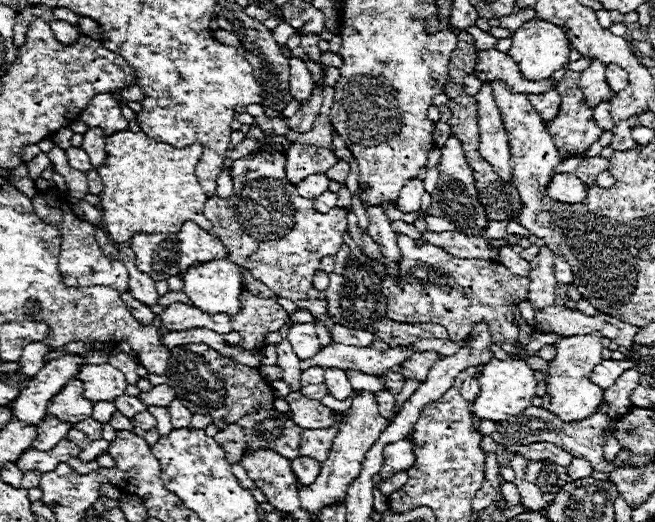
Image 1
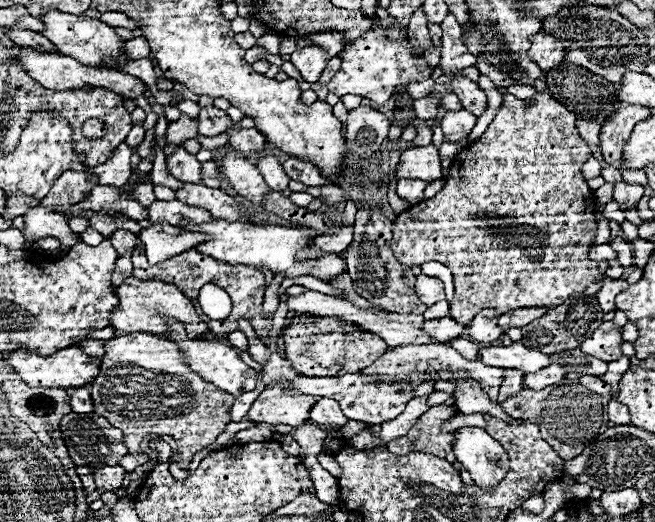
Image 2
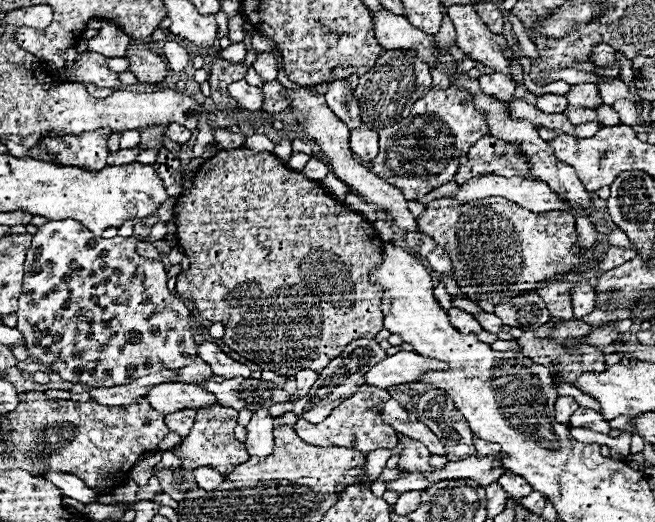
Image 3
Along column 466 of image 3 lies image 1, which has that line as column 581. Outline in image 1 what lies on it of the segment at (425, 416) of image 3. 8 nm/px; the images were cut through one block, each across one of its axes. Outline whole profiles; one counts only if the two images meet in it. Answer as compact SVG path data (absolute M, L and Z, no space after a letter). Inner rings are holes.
M602 404L596 414L592 414L590 418L582 420L582 422L562 422L556 414L552 414L550 410L542 410L542 408L536 408L536 406L530 406L530 410L524 410L522 414L518 414L518 418L510 418L510 422L504 422L500 424L500 432L506 440L506 444L534 444L534 442L552 442L556 444L558 448L566 450L568 454L572 456L582 456L586 458L594 470L600 470L600 472L612 472L616 466L612 466L610 462L606 464L602 460L602 444L606 440L608 434L604 434L604 430L610 434L612 430L608 430L608 420L606 420L606 406Z

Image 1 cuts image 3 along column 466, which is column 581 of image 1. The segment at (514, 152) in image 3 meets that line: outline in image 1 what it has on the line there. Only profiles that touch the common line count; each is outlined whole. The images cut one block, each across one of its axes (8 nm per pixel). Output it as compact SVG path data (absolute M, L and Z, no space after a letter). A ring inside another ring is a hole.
M580 154L580 156L584 156L584 160L580 162L576 174L578 178L582 178L584 184L594 184L596 176L608 168L608 160L600 156L586 156L586 154Z

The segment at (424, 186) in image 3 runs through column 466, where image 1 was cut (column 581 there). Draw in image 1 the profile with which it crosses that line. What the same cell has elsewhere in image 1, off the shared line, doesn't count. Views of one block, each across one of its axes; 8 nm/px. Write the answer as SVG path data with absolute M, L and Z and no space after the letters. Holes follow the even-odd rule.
M568 70L558 82L556 90L562 98L560 112L552 122L546 124L562 160L566 160L566 152L586 152L588 146L602 136L602 130L596 126L592 116L594 112L586 106L578 88L578 78L580 72Z

